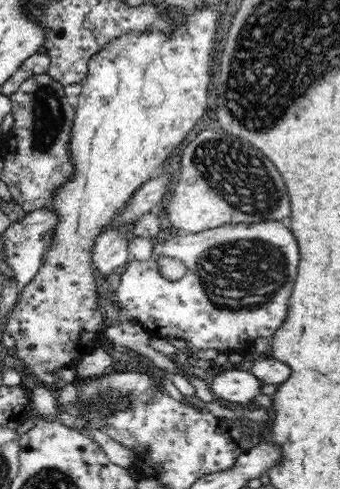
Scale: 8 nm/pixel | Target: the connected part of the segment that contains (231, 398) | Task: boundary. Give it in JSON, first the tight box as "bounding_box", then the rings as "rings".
{"bounding_box":[210,370,263,405],"rings":[[[242,370],[222,371],[211,380],[210,391],[221,401],[239,405],[252,403],[252,399],[260,393],[263,384],[250,372]]]}

